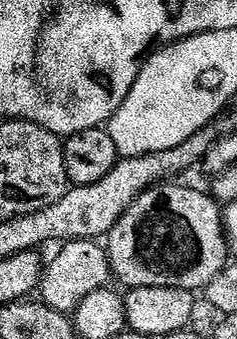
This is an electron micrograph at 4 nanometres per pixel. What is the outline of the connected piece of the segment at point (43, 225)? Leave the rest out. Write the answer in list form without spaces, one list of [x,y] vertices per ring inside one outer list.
[[[204,132],[189,137],[179,145],[145,153],[143,156],[120,158],[107,174],[94,183],[76,184],[63,197],[20,219],[18,237],[25,243],[39,239],[58,241],[87,238],[94,240],[106,236],[129,203],[156,181],[171,179],[204,158],[209,146]]]

